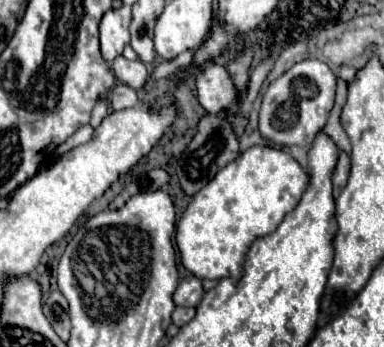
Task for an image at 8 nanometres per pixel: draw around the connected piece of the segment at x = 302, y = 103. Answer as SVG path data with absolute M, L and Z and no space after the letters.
M305 59L301 63L295 63L279 79L275 79L269 85L267 93L263 95L263 103L259 111L261 137L283 147L291 147L291 145L309 147L317 131L325 127L327 117L333 109L335 85L337 85L337 77L327 63L319 59Z

